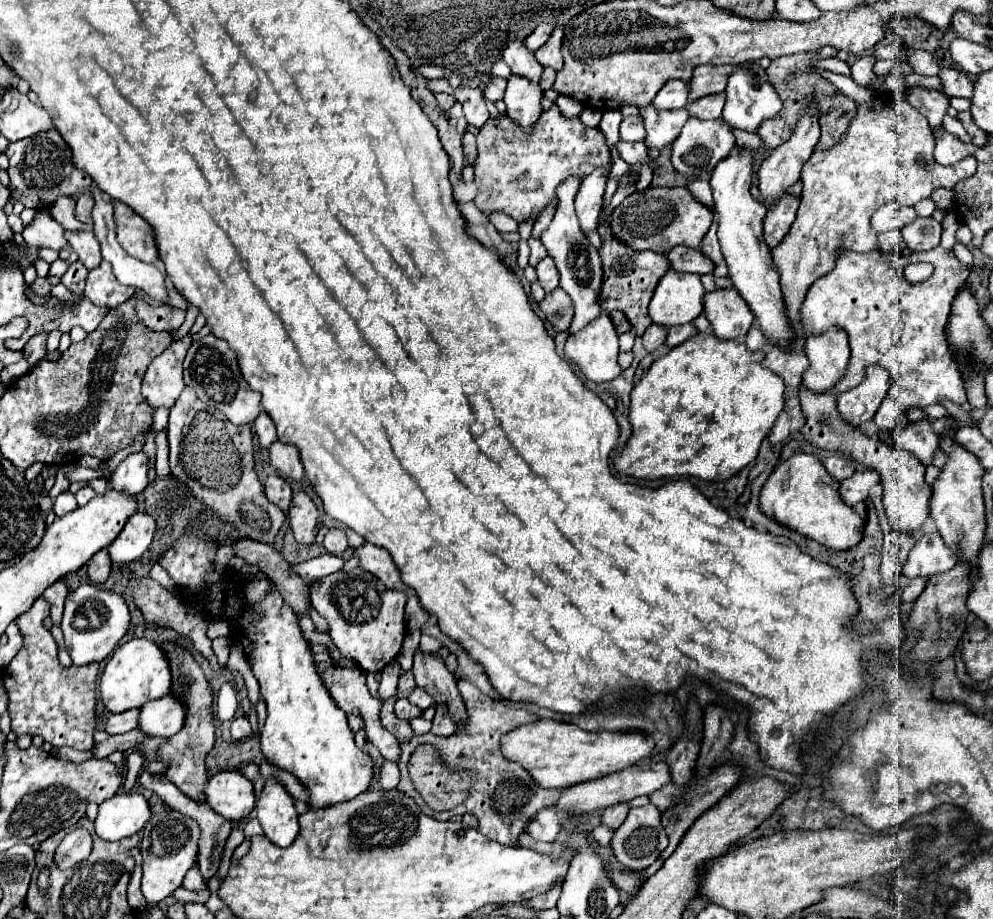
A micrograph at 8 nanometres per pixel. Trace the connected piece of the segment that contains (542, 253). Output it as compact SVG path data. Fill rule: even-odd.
M529 239L529 249L531 249L531 259L529 259L529 265L535 267L541 259L547 257L547 249L543 247L543 243L539 239Z

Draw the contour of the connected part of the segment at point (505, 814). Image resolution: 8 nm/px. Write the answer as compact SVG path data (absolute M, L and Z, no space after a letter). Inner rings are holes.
M461 677L457 681L457 689L465 701L465 709L469 713L469 721L465 721L465 733L453 733L453 737L437 737L431 731L425 735L415 735L413 739L409 739L409 743L401 743L401 757L399 757L399 769L401 769L401 781L397 785L399 791L403 791L405 795L413 797L417 801L417 805L431 817L435 819L449 819L453 815L465 815L465 813L473 813L479 819L479 831L501 843L501 845L519 845L517 835L525 833L525 825L529 825L529 821L533 821L533 817L537 817L537 813L541 809L555 809L557 797L561 797L561 789L543 789L541 785L533 783L533 777L529 777L529 773L517 765L517 761L509 761L503 753L501 753L501 737L503 733L509 733L513 729L517 729L519 725L531 723L535 721L535 715L527 709L511 709L505 707L501 701L491 699L487 695L483 695L469 679ZM421 743L431 743L435 747L439 747L439 751L443 753L445 763L453 765L453 767L473 767L475 769L475 781L473 781L473 795L459 807L445 811L445 813L433 813L433 809L423 801L423 797L415 791L413 783L409 777L407 761L409 755L413 753L413 749Z

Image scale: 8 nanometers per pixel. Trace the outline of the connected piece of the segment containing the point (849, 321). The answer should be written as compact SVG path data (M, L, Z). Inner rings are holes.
M941 245L931 251L911 253L907 257L903 257L901 253L885 253L885 251L871 251L871 253L843 251L837 257L835 267L827 275L819 277L809 287L805 301L799 309L805 337L825 333L825 329L831 329L831 327L839 327L849 337L851 363L847 367L845 377L837 383L837 393L857 387L865 379L865 369L871 365L879 365L889 371L889 393L883 399L879 413L875 415L875 425L879 427L879 431L893 433L895 429L907 427L909 409L923 411L925 407L939 403L941 399L951 399L953 403L959 403L959 405L963 405L967 401L957 361L949 353L949 343L945 339L945 323L949 317L953 295L967 281L967 275L969 275L969 271ZM921 261L927 261L935 267L933 275L923 283L909 283L903 273L905 267L909 263L921 263Z

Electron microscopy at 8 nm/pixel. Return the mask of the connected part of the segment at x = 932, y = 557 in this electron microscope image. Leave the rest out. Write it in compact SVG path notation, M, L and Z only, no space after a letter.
M929 533L921 537L915 547L909 551L909 559L903 565L903 575L913 577L931 577L943 571L949 571L955 565L955 553L943 543L939 533Z

